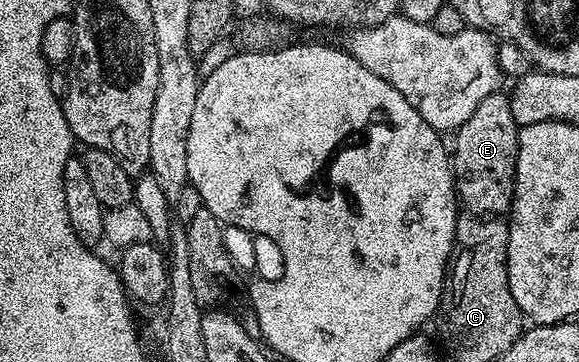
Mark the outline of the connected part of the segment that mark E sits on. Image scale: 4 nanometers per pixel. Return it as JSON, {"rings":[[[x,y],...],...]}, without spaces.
{"rings":[[[499,90],[488,94],[472,118],[457,128],[457,151],[452,157],[454,190],[474,214],[506,214],[514,201],[514,175],[518,157],[518,124],[513,120],[510,97]]]}

